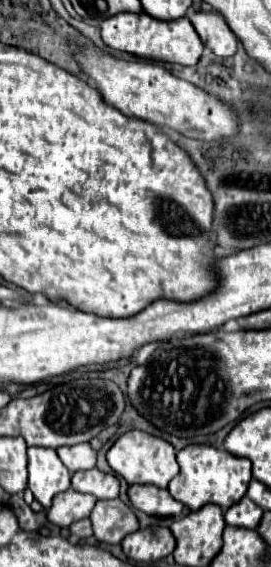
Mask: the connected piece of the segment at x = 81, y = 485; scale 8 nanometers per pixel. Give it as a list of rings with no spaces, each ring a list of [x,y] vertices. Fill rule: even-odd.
[[[92,468],[92,470],[76,472],[72,476],[72,488],[76,492],[92,494],[98,500],[112,500],[112,498],[118,498],[120,482],[114,474],[106,474],[106,472],[100,472],[98,468]]]

